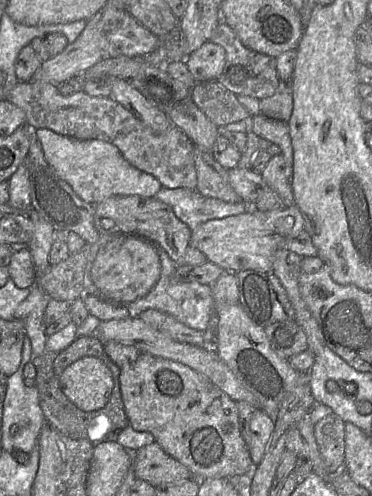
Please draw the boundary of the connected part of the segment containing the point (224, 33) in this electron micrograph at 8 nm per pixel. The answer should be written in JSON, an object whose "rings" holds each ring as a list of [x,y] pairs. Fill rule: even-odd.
{"rings":[[[223,20],[213,30],[209,41],[222,46],[225,50],[224,68],[217,78],[222,86],[236,95],[247,95],[258,99],[263,99],[275,93],[280,82],[276,58],[246,47],[236,32]]]}

